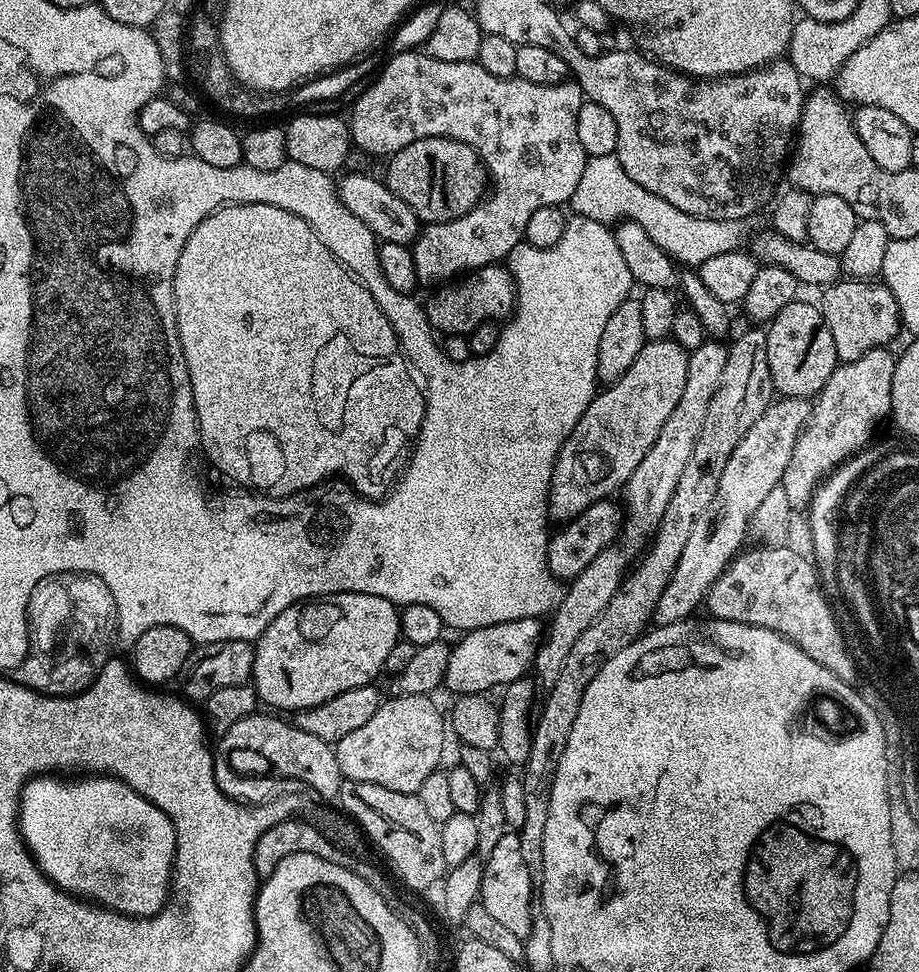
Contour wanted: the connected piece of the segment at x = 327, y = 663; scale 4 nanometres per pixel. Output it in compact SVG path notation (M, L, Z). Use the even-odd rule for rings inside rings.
M336 592L333 596L309 598L282 610L282 614L278 614L278 618L274 618L274 622L270 622L259 640L255 641L256 653L250 683L256 689L261 705L269 704L264 706L288 714L303 712L305 708L330 702L330 698L338 694L346 694L346 690L373 683L377 679L375 676L384 672L390 646L394 646L399 639L400 614L397 605L386 598L357 592Z

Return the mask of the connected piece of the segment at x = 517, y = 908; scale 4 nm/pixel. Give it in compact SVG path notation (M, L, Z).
M505 831L503 838L494 846L493 853L484 860L478 902L486 906L486 911L513 934L518 934L522 938L530 934L534 915L534 909L532 909L532 904L534 908L534 878L526 866L522 854L522 842L515 831Z

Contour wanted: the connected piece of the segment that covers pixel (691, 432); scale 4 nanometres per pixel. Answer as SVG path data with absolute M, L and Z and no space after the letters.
M711 338L705 339L698 350L688 353L686 386L682 389L682 398L678 398L678 406L674 406L670 418L666 418L666 423L662 425L658 438L654 438L654 446L646 450L646 458L638 462L634 474L630 474L623 486L622 527L618 539L603 548L590 562L590 566L586 566L586 570L579 572L570 581L564 589L562 602L547 621L549 624L546 624L546 635L534 661L534 676L536 672L535 679L541 685L544 683L544 686L551 686L554 678L558 678L558 670L562 670L566 657L574 647L574 642L578 642L582 630L587 630L591 624L598 622L602 610L610 606L610 598L614 598L614 594L624 583L630 565L645 551L646 545L655 536L656 527L662 522L662 514L666 514L666 506L670 506L674 486L678 486L678 478L682 478L682 470L686 470L686 462L694 450L694 442L698 442L698 434L702 434L702 422L706 422L706 410L710 410L710 398L714 398L714 390L718 390L718 382L722 382L722 369L726 367L727 357L728 344Z

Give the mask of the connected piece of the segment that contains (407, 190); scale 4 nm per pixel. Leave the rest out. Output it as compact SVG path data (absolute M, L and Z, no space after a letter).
M445 136L418 138L418 142L410 142L410 146L402 146L402 150L387 157L386 164L388 169L382 173L384 183L425 225L462 218L484 199L490 184L477 152L466 142Z

